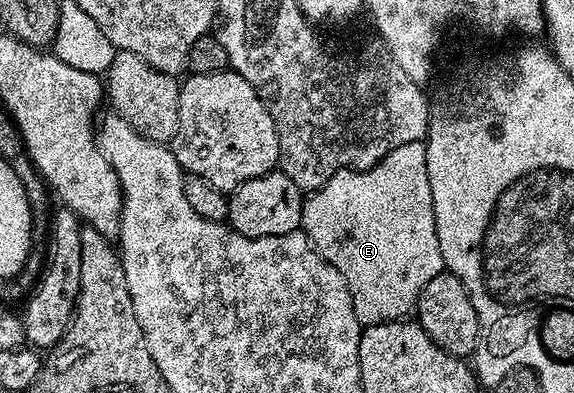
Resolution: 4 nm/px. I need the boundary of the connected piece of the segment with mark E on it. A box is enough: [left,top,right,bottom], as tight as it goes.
[300,141,445,326]

